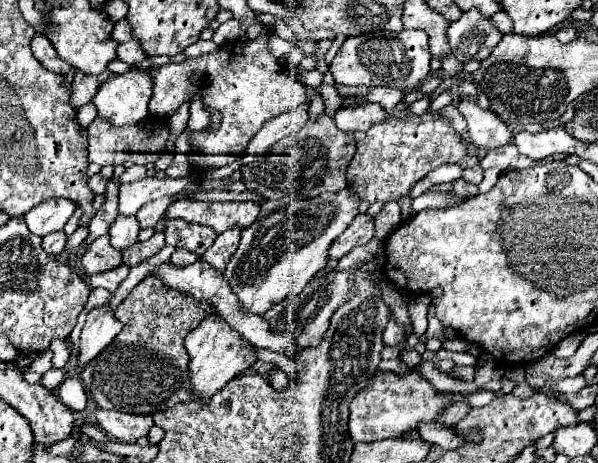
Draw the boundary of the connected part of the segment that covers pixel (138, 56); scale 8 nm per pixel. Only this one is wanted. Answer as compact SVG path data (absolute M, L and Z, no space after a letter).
M133 38L126 43L119 44L116 54L120 60L129 65L139 64L147 56L141 47L134 47Z

